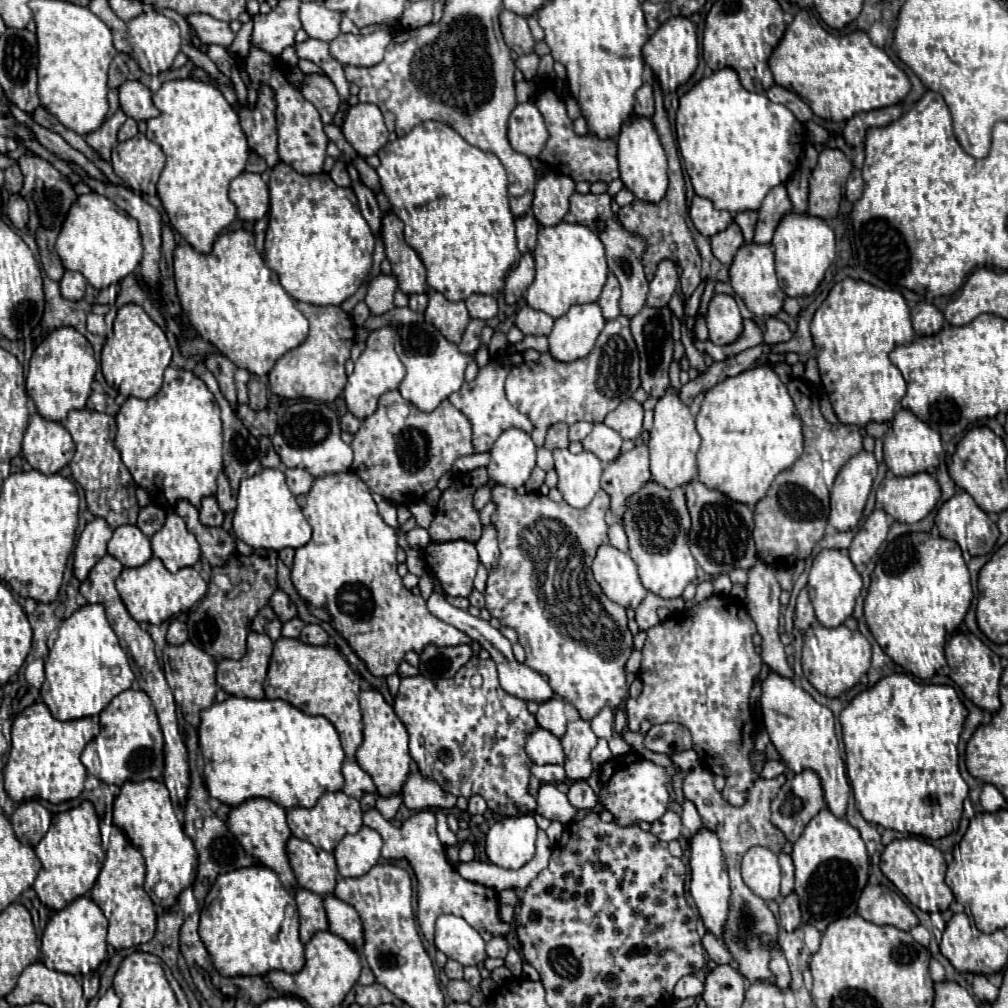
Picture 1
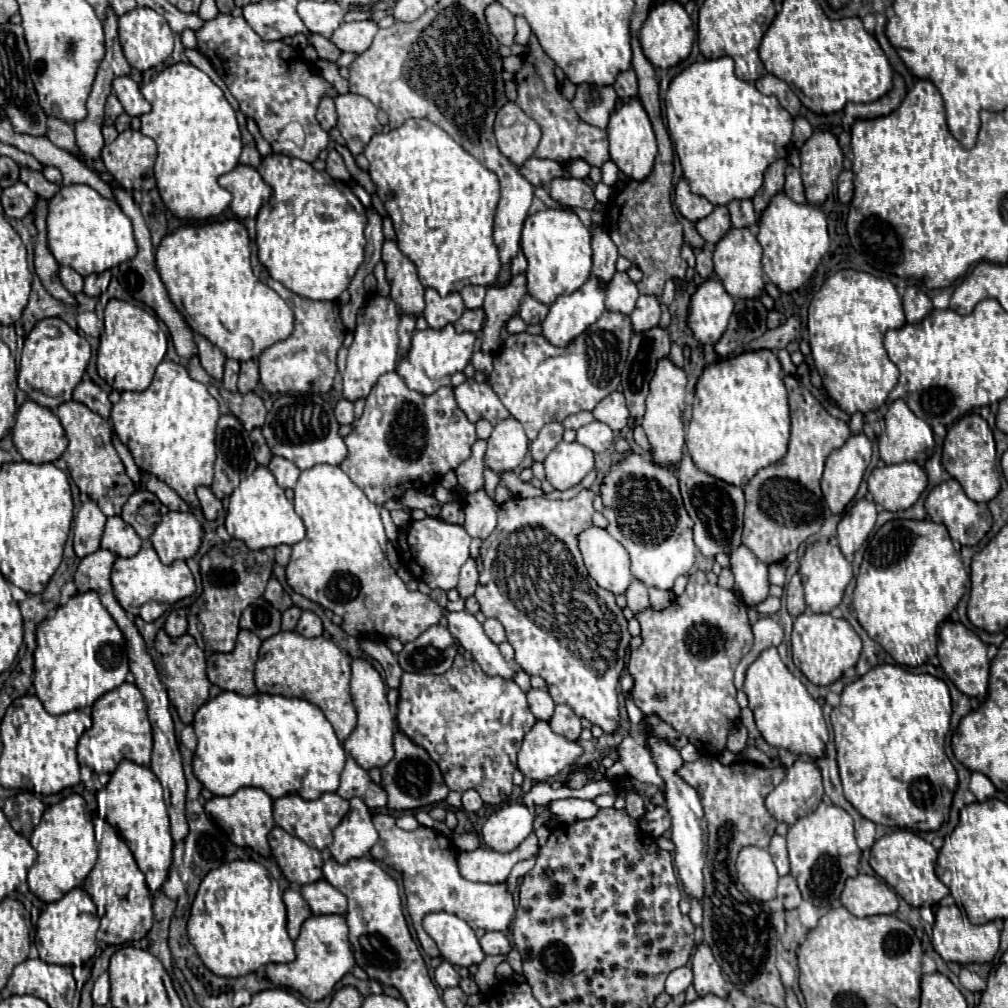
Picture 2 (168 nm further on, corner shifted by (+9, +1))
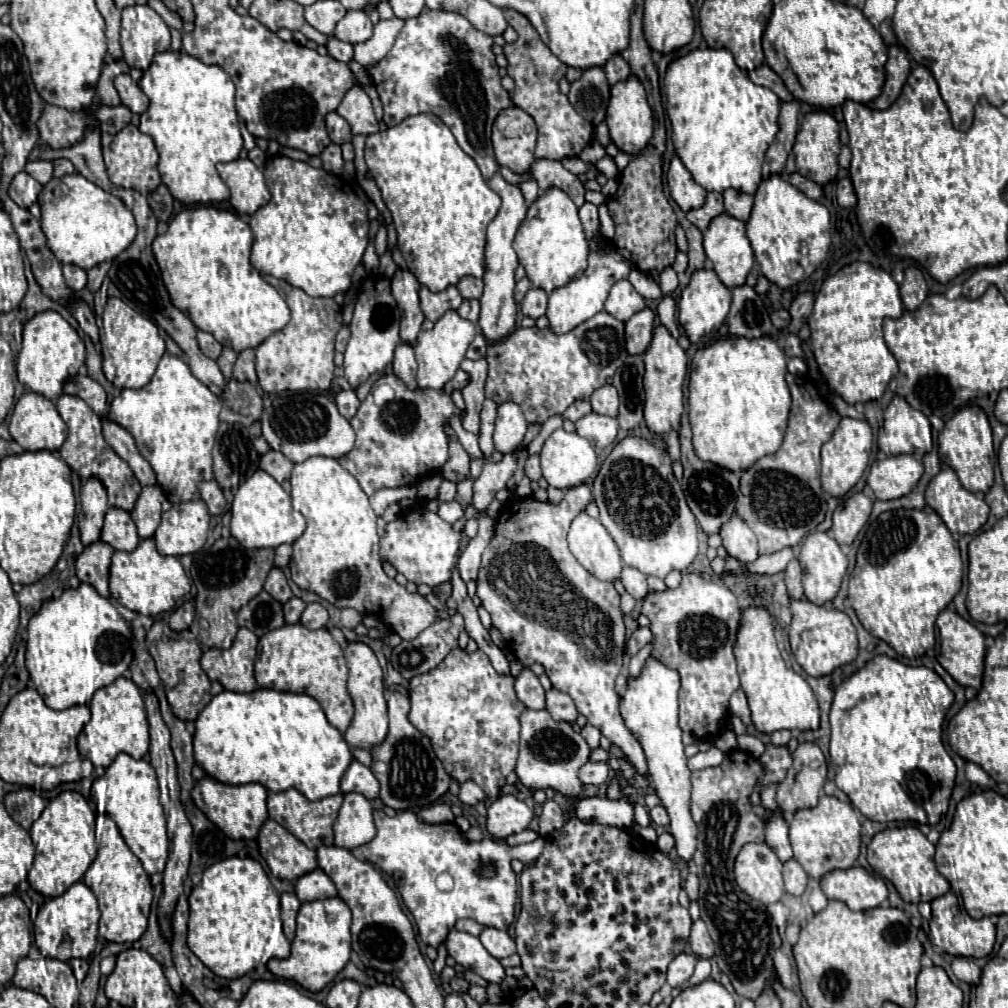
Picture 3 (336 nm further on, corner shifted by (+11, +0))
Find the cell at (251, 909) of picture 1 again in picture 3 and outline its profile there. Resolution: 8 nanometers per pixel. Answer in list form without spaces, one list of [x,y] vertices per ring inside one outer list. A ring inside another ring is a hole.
[[[230,857],[214,863],[202,873],[202,881],[192,889],[188,901],[188,947],[214,975],[238,979],[258,963],[290,955],[290,943],[282,933],[280,895],[258,861]]]

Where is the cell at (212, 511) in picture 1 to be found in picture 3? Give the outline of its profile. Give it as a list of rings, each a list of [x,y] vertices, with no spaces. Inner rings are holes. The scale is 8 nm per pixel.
[[[206,481],[206,483],[200,483],[198,489],[202,495],[202,501],[208,505],[208,513],[210,515],[222,515],[226,509],[226,499],[224,499],[218,483]]]

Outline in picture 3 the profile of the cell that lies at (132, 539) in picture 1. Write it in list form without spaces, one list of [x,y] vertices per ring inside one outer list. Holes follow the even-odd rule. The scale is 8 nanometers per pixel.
[[[114,507],[108,509],[100,541],[112,545],[116,551],[134,551],[140,543],[140,537],[130,513]]]

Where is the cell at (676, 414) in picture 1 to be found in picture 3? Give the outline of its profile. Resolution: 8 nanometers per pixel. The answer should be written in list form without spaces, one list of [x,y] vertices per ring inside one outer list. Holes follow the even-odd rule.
[[[664,325],[654,329],[654,339],[646,349],[646,373],[644,373],[644,421],[646,427],[662,437],[672,461],[680,459],[680,443],[678,443],[678,429],[680,429],[680,415],[684,411],[684,379],[688,373],[688,361],[682,347],[676,339],[666,331]]]

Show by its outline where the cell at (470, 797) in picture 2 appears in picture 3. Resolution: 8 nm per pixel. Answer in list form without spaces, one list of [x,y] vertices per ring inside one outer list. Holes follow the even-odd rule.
[[[466,781],[466,783],[460,785],[458,799],[460,799],[464,805],[478,805],[480,801],[486,799],[486,795],[484,795],[484,791],[482,791],[474,781]]]

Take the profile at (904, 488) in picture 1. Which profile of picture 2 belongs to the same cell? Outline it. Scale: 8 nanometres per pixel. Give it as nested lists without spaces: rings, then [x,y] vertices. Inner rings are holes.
[[[916,462],[878,466],[868,476],[874,502],[890,512],[910,508],[926,490],[926,474]]]

